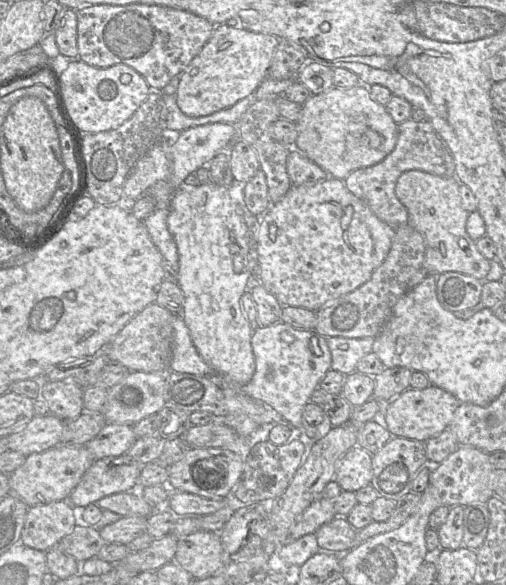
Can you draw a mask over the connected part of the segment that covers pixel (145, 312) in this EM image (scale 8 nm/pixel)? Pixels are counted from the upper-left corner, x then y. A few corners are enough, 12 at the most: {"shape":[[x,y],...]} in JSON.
{"shape":[[148,305],[106,345],[131,372],[170,369],[173,315]]}

